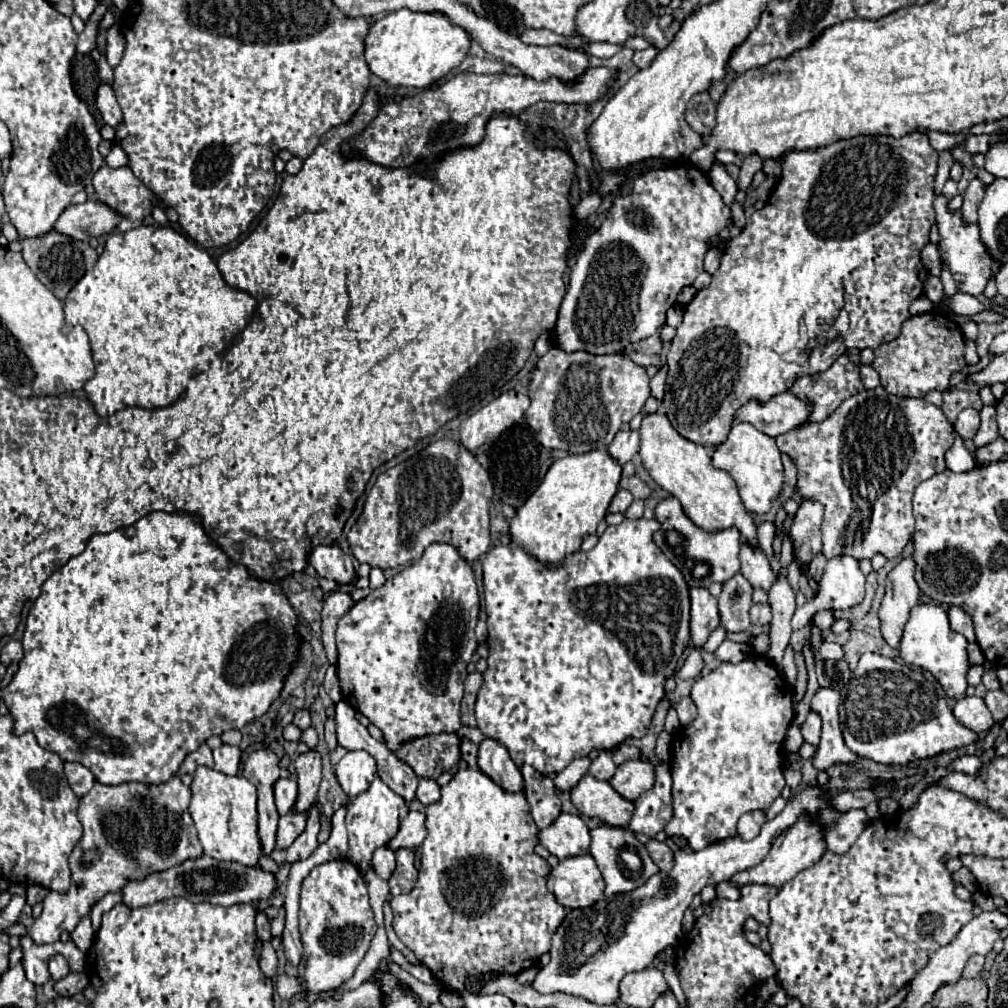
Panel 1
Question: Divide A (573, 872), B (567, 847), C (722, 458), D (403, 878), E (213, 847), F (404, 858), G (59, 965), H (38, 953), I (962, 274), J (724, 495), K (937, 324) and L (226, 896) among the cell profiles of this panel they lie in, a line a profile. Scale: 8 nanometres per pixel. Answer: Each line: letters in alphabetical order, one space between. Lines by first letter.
A
B
C
D F
E
G
H
I
J
K
L

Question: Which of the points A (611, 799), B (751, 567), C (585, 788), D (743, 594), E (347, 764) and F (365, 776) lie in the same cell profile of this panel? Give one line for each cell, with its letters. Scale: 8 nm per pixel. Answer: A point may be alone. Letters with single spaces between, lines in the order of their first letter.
A C
B
D
E F

